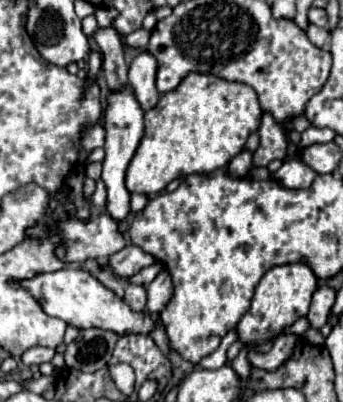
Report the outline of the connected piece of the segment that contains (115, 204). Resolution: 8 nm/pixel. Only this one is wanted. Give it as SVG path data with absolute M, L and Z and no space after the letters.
M121 86L113 90L107 98L105 108L105 160L103 160L103 182L107 186L107 212L121 222L121 230L127 230L127 216L129 216L129 192L125 190L125 170L131 162L141 138L143 138L143 108L139 106L133 90L129 86Z

